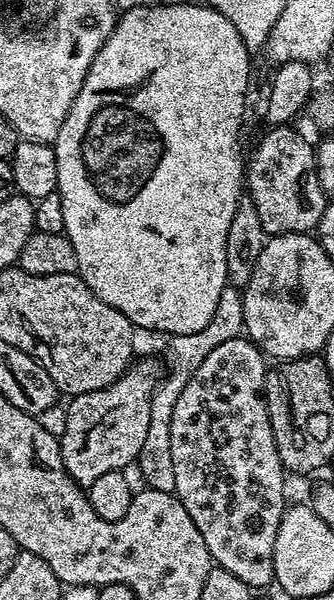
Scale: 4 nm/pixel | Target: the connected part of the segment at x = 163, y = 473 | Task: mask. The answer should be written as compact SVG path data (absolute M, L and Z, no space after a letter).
M226 284L223 292L220 293L219 302L211 321L199 331L199 333L179 334L168 338L167 351L163 354L165 364L164 377L158 380L156 389L153 390L151 401L151 420L147 431L147 440L140 450L140 457L137 462L145 485L150 490L159 492L174 492L175 471L171 458L170 427L171 415L174 412L175 404L179 401L179 393L183 391L183 386L191 379L195 369L203 363L218 345L223 345L224 341L238 338L244 332L245 322L243 321L242 290L233 284Z

